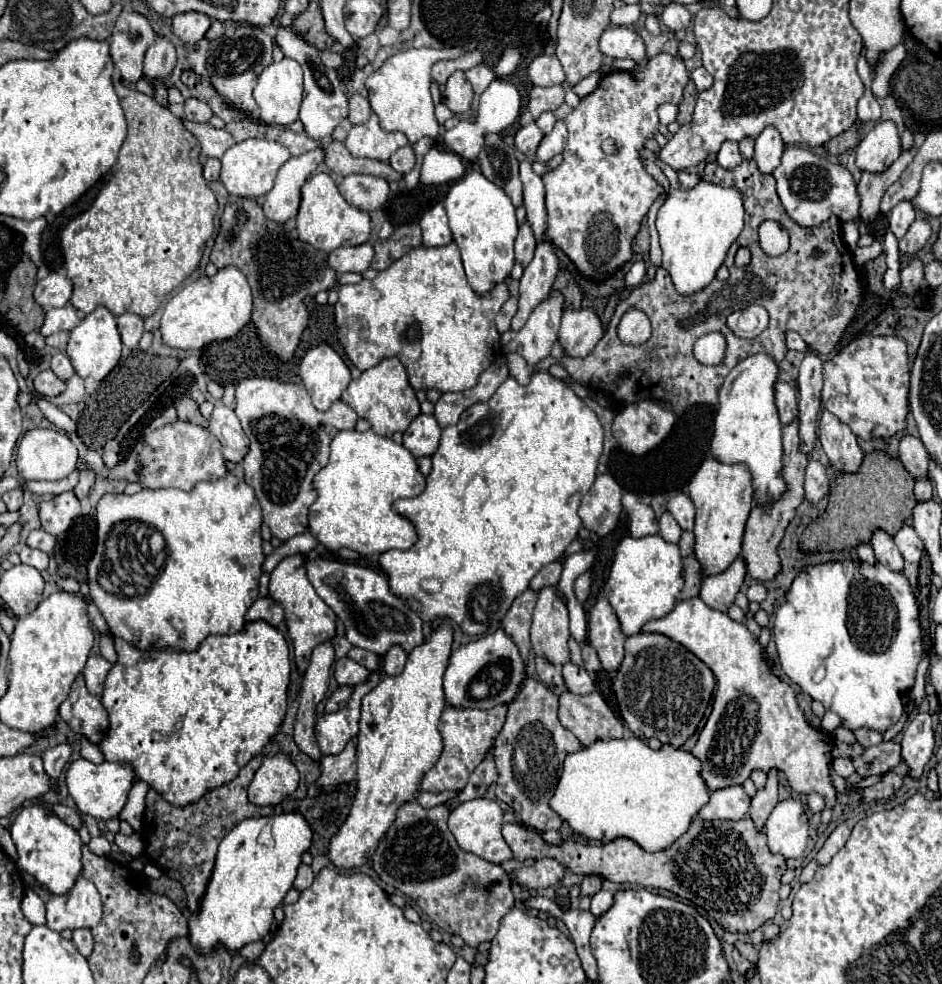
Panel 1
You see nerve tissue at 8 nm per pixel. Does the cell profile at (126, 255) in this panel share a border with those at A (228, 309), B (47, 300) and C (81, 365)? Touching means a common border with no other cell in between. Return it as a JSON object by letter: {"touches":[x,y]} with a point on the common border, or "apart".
{"A":{"touches":[174,295]},"B":{"touches":[72,285]},"C":{"touches":[102,307]}}

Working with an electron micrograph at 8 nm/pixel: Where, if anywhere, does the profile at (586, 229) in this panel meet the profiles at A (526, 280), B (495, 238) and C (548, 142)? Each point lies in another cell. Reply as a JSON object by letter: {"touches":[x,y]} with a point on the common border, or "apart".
{"A":{"touches":[550,242]},"B":"apart","C":{"touches":[567,135]}}

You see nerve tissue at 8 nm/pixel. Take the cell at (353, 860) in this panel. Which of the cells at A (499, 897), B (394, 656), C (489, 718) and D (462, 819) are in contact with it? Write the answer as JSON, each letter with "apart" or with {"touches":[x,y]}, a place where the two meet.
{"A":{"touches":[389,827]},"B":{"touches":[402,670]},"C":{"touches":[440,752]},"D":"apart"}

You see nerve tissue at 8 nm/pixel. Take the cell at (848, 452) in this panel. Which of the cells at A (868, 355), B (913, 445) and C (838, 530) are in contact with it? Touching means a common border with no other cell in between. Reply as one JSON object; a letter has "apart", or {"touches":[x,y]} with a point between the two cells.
{"A":{"touches":[841,421]},"B":"apart","C":{"touches":[846,472]}}

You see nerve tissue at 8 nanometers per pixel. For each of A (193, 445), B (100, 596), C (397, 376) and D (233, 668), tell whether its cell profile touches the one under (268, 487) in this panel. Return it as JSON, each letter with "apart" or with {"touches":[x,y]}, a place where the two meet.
{"A":"apart","B":{"touches":[255,496]},"C":{"touches":[350,407]},"D":"apart"}

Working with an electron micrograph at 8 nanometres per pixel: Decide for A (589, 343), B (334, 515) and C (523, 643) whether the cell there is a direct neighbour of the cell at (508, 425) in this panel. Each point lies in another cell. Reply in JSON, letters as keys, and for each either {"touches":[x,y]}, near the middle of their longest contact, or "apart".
{"A":"apart","B":{"touches":[406,519]},"C":{"touches":[510,606]}}

